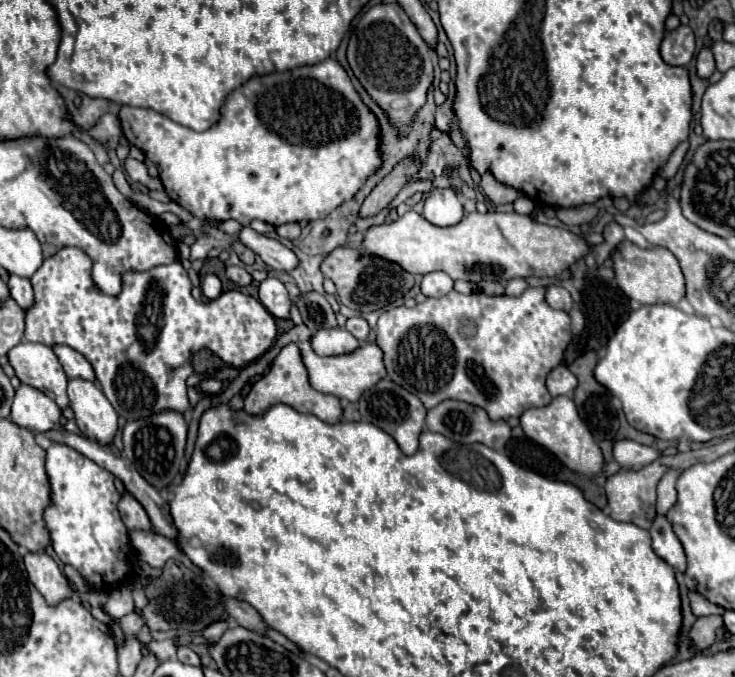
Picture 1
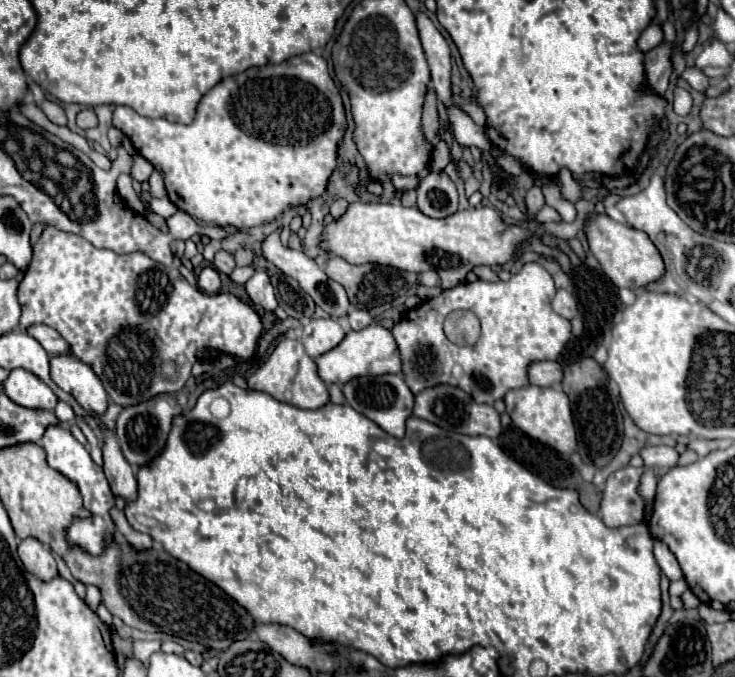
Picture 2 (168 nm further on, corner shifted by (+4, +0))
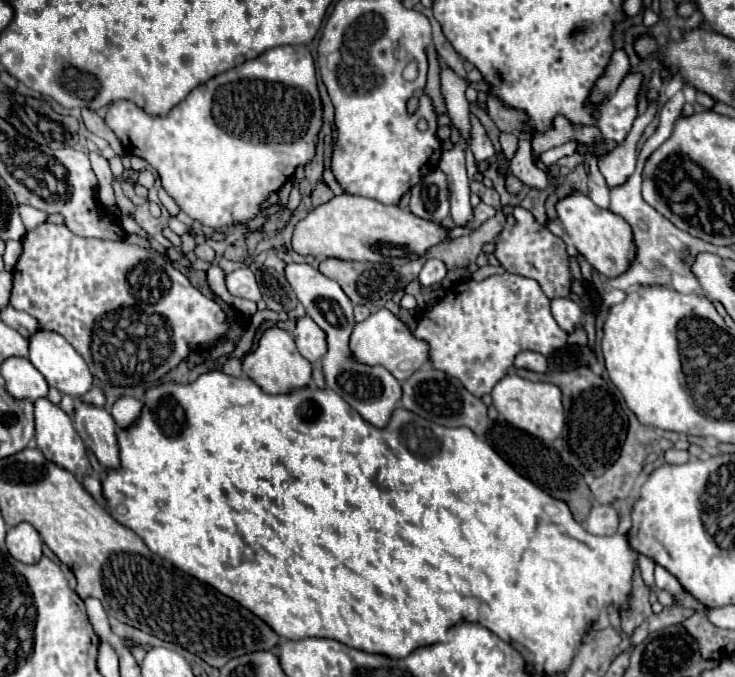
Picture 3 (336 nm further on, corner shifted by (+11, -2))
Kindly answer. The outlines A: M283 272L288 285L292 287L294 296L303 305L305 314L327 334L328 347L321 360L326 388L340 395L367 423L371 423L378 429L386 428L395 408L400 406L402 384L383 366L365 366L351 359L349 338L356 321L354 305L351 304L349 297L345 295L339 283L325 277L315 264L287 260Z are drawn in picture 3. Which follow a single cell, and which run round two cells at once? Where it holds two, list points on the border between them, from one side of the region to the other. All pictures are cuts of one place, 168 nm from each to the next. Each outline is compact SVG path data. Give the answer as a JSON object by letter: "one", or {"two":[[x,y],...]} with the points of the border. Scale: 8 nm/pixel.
{"A":"one"}

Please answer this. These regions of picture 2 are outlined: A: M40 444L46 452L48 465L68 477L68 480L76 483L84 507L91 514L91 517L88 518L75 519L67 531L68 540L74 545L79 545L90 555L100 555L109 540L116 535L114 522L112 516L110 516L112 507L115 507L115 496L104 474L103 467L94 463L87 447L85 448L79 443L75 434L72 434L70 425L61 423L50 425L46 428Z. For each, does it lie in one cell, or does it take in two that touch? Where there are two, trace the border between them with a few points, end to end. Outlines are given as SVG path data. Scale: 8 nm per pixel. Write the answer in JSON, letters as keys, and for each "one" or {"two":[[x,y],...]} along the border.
{"A":"one"}

